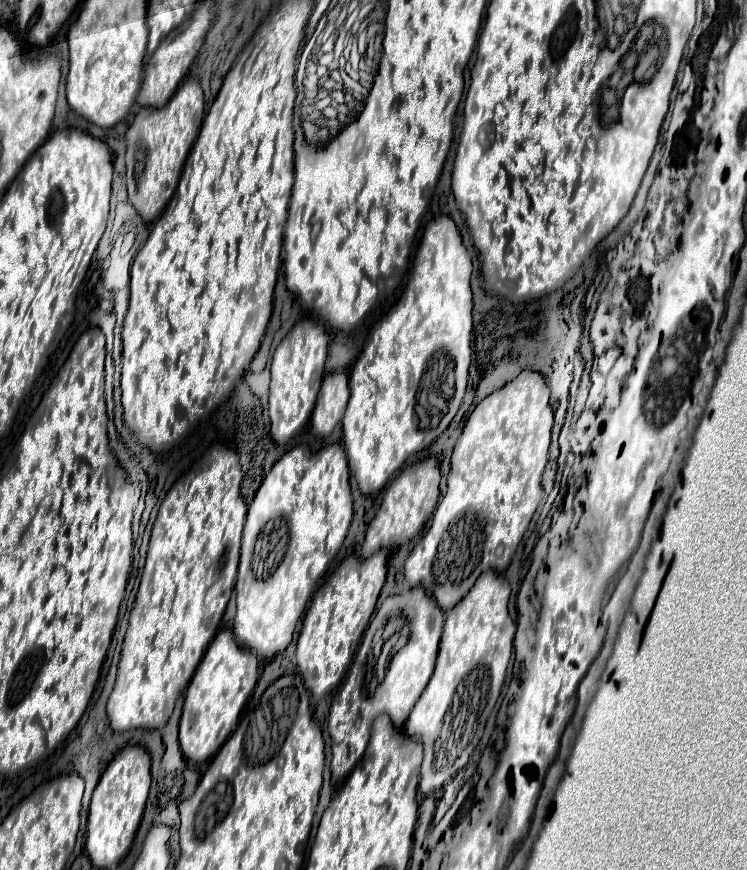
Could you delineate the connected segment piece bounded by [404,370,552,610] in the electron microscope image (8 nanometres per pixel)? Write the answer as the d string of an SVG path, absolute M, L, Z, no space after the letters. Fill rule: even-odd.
M524 370L504 388L486 396L468 416L466 426L452 454L448 492L438 504L428 532L414 546L404 564L410 586L424 586L442 610L454 608L474 586L486 568L506 570L516 552L540 500L542 472L548 462L552 432L550 388L542 374ZM474 514L474 532L484 532L482 560L478 568L432 568L436 548L450 524Z

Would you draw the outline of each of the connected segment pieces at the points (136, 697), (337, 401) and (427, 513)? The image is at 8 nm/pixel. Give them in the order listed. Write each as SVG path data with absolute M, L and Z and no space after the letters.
M226 448L226 454L212 454L212 460L204 460L204 464L196 468L196 476L184 476L184 480L180 480L176 488L170 488L162 500L152 528L136 602L130 612L130 626L122 644L118 678L106 706L112 730L162 728L174 710L176 698L186 690L198 662L214 638L234 588L240 536L248 510L240 496L240 480L240 460L234 450Z
M332 372L322 380L316 406L310 418L312 432L326 438L332 434L334 426L342 420L348 404L350 388L346 372Z
M428 456L424 460L418 460L410 466L406 466L388 486L382 504L374 516L374 520L368 526L366 532L366 540L362 544L362 558L372 556L374 552L378 552L380 548L396 548L404 542L408 542L410 538L414 538L422 526L426 524L426 520L432 516L436 504L438 504L438 484L440 484L440 468L438 468L438 458L436 456Z

